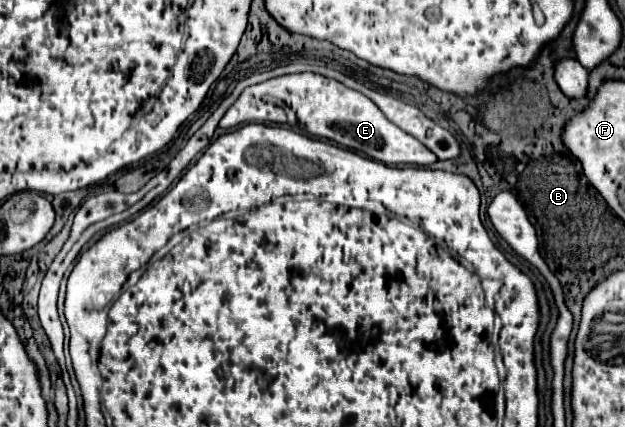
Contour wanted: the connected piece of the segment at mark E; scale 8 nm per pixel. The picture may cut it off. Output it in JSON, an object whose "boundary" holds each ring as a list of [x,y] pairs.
{"boundary":[[[293,73],[281,75],[257,85],[247,87],[239,99],[229,107],[223,115],[219,127],[231,129],[241,123],[277,123],[299,127],[301,131],[331,139],[347,149],[361,151],[375,161],[383,161],[387,165],[431,165],[437,157],[415,137],[401,131],[393,125],[381,111],[375,107],[371,99],[363,93],[345,87],[343,83],[317,75],[317,73]]]}

